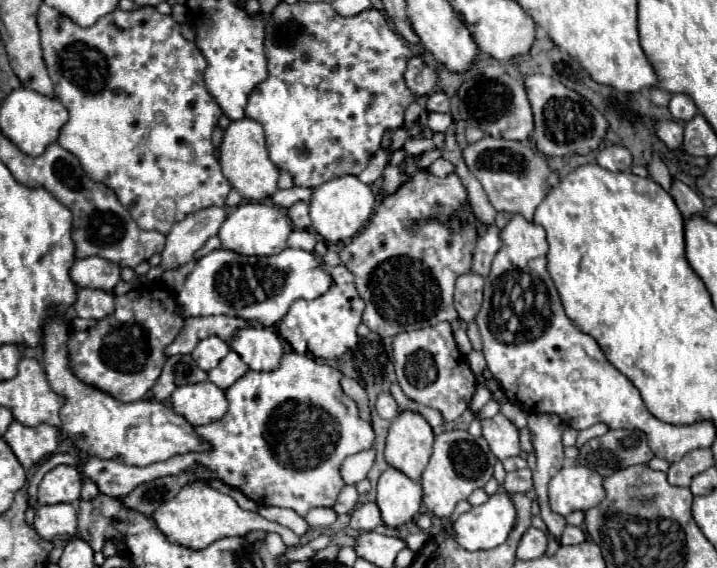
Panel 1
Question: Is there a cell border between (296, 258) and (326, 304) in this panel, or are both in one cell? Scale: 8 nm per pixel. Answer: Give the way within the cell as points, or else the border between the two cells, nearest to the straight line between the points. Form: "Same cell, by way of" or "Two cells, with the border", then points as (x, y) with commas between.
Two cells, with the border (275, 328), (276, 324), (283, 319), (295, 301), (299, 299), (316, 299), (332, 287), (332, 279), (327, 275), (324, 268), (320, 266), (321, 261)

